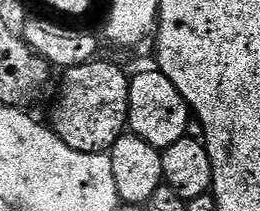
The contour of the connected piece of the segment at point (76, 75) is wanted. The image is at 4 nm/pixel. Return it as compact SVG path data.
M100 61L67 67L63 71L60 98L52 110L51 129L76 152L109 153L128 126L129 75L116 64Z

